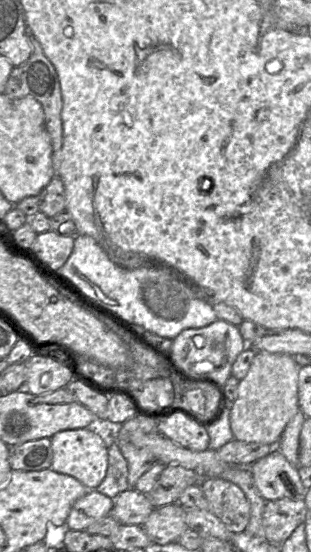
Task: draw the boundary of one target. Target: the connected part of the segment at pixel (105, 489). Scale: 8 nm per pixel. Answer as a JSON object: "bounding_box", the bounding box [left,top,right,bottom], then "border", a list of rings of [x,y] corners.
{"bounding_box":[97,443,129,499],"border":[[[111,443],[108,449],[108,468],[102,483],[97,487],[101,494],[114,499],[121,492],[129,489],[128,463],[118,443]]]}

